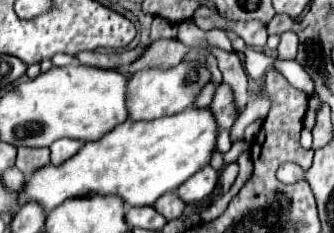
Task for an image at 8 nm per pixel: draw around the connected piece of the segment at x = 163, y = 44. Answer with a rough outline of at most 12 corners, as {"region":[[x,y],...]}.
{"region":[[161,38],[145,48],[127,68],[133,74],[147,66],[175,66],[189,46]]}

